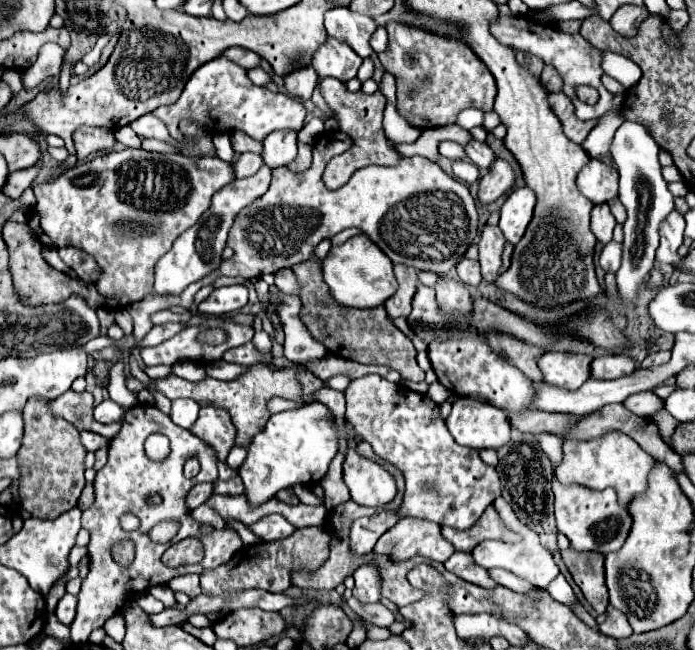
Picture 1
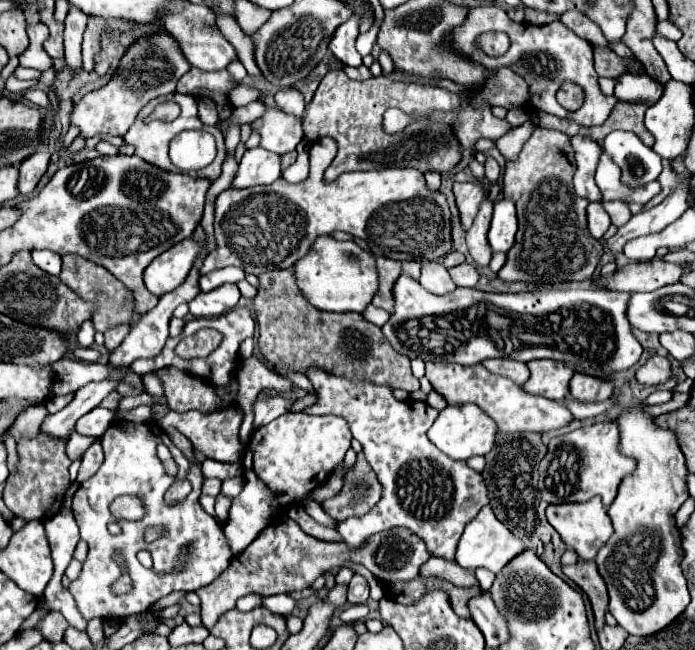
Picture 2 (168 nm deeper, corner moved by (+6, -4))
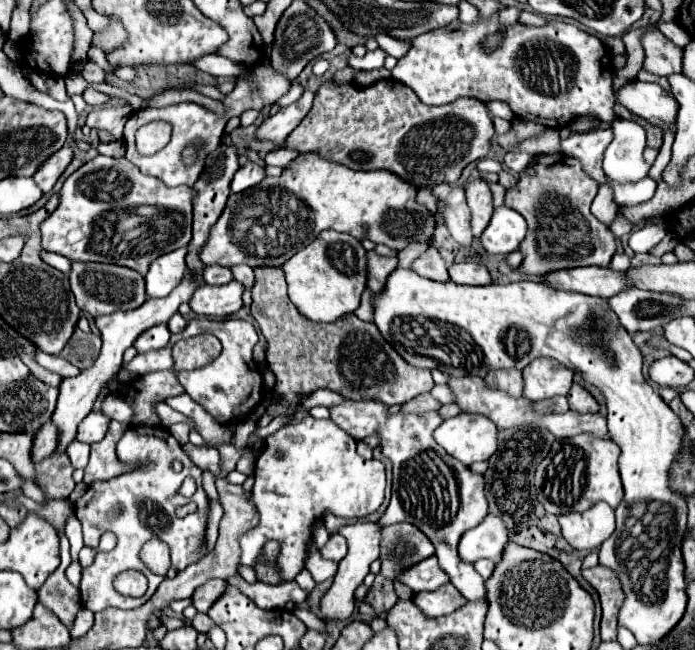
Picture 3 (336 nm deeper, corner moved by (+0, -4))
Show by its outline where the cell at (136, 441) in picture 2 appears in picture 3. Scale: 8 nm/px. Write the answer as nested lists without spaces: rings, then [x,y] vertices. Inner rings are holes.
[[[137,426],[129,428],[123,438],[117,444],[117,452],[121,460],[149,460],[145,468],[139,468],[137,472],[115,476],[111,480],[93,482],[87,492],[75,502],[75,516],[79,518],[83,526],[83,540],[85,546],[97,548],[99,538],[103,532],[113,532],[117,536],[117,546],[111,552],[97,552],[95,562],[87,568],[83,568],[81,578],[81,602],[91,612],[101,612],[109,606],[113,608],[139,608],[145,604],[157,590],[157,586],[163,582],[163,578],[173,578],[179,570],[183,570],[187,564],[197,562],[199,550],[203,546],[205,536],[205,524],[209,514],[209,502],[207,494],[201,488],[201,470],[191,462],[191,458],[181,450],[181,444],[171,436],[171,432],[163,426]],[[173,460],[179,460],[183,464],[181,472],[173,472]],[[191,476],[197,484],[197,490],[191,498],[185,498],[179,494],[179,488],[183,480]],[[187,502],[197,502],[197,512],[189,514],[185,518],[177,518],[175,510]],[[159,538],[171,548],[171,566],[167,570],[167,576],[157,576],[145,568],[145,564],[139,560],[141,546],[151,540]],[[137,568],[143,572],[149,580],[149,590],[141,598],[123,596],[113,588],[113,580],[121,570]]]

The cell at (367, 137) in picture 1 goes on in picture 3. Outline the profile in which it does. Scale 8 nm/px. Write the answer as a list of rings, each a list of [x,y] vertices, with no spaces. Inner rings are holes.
[[[393,78],[379,80],[365,88],[355,88],[349,84],[333,86],[325,82],[317,90],[311,112],[287,136],[285,148],[297,150],[301,154],[315,152],[355,170],[389,170],[419,190],[419,188],[433,188],[441,182],[449,182],[449,184],[457,182],[461,170],[469,162],[481,160],[489,154],[493,134],[495,130],[489,110],[477,98],[459,98],[453,104],[435,108],[435,106],[425,106],[409,86],[403,86]]]

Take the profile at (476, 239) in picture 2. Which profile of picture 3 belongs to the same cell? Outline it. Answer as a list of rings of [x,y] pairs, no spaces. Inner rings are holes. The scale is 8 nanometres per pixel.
[[[481,178],[471,180],[465,186],[465,196],[473,214],[471,230],[473,230],[473,236],[479,238],[479,234],[487,228],[487,222],[491,220],[491,214],[493,214],[493,200],[491,200],[489,184]]]

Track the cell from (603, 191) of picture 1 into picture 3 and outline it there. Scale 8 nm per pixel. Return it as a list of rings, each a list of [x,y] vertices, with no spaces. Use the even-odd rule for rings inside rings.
[[[603,128],[597,132],[589,132],[589,134],[573,134],[561,140],[561,148],[563,148],[563,154],[581,160],[583,170],[593,180],[597,180],[599,184],[605,184],[607,178],[603,174],[601,162],[603,162],[603,152],[611,144],[611,140],[613,140],[613,130]]]

